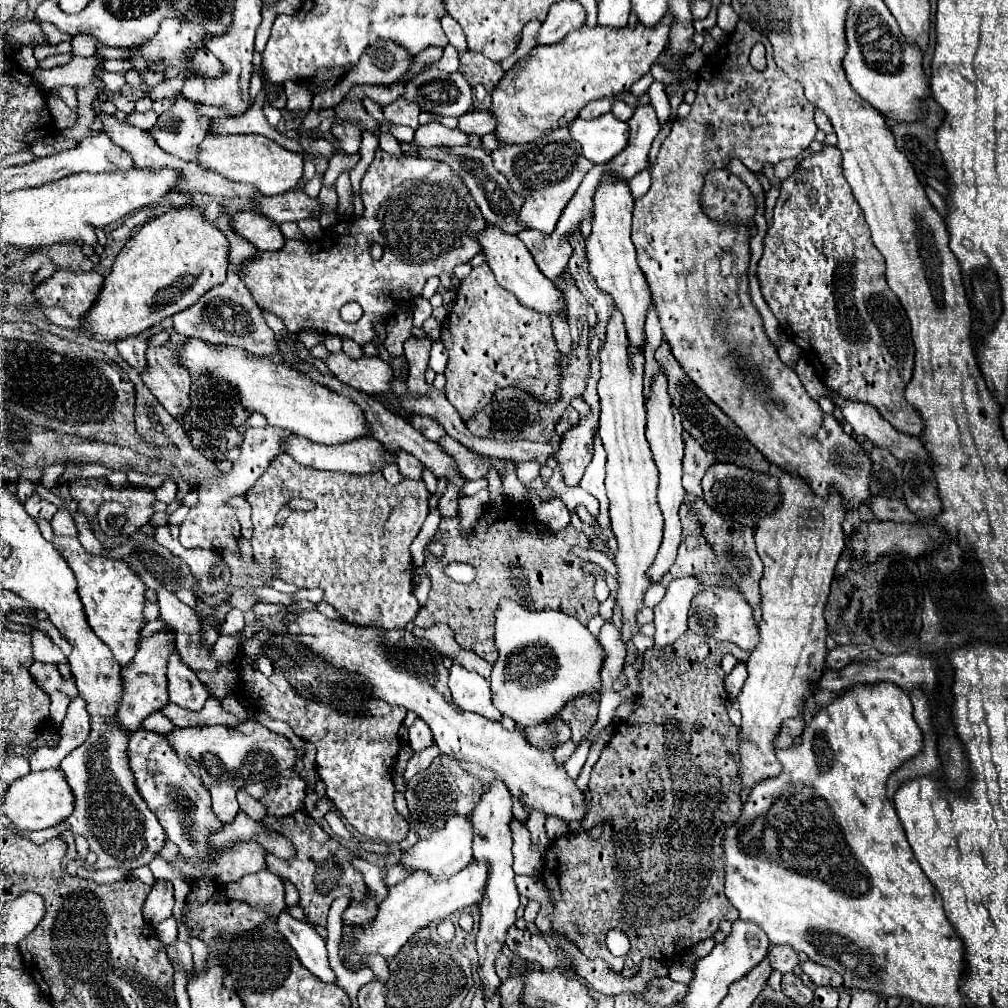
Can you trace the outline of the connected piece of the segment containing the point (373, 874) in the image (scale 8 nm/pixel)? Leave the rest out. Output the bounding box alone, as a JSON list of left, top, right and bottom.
[351,857,387,901]

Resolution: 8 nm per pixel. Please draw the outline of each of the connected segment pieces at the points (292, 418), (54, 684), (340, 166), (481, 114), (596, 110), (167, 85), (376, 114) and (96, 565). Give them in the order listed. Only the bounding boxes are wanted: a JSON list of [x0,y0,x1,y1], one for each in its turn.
[[179,339,367,445],[31,661,75,697],[322,153,361,187],[457,111,495,137],[579,99,615,119],[148,71,187,101],[362,97,390,125],[53,537,147,665]]

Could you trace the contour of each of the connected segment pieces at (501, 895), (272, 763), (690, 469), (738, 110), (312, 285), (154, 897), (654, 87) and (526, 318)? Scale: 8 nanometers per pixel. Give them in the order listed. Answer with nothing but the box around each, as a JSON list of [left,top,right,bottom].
[[469,781,519,999],[167,719,299,823],[683,431,713,497],[633,21,871,509],[235,149,487,345],[143,879,173,927],[649,81,671,123],[441,265,559,419]]

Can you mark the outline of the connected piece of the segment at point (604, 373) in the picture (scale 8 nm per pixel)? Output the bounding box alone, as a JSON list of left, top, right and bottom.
[597,307,663,643]

